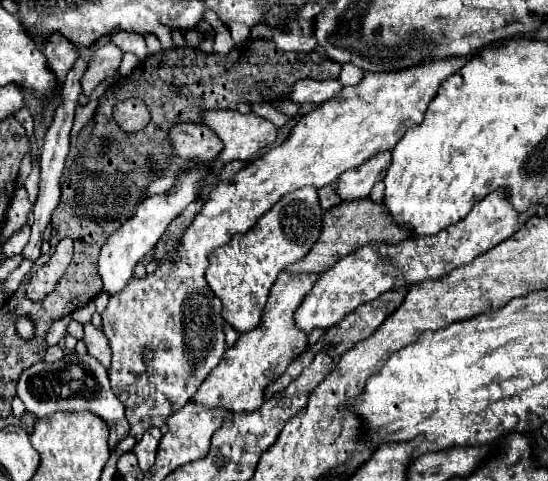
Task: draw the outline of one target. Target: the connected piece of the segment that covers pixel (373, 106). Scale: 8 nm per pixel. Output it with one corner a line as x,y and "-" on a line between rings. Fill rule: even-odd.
474,50
466,56
448,56
442,60
420,62
418,66
410,66
396,72
364,72
362,80
356,86
344,86
334,98
304,114
294,124
294,128
282,144
268,150
264,156
252,160
244,170
230,178
230,182
220,182
212,190
210,198
206,200
204,208
194,218
190,228
184,232
180,248
176,250
176,254
170,254
168,262
162,262
154,274
146,274
146,278
142,280
132,278
120,294
110,296
108,308
102,312
104,334
112,350
110,384
114,394
126,408
130,434
136,440
140,440
150,426
158,426
162,432
166,432
166,418
182,406
186,406
186,402
192,398
192,394
196,394
204,378
220,362
226,350
220,300
216,298
216,294
212,294
204,280
204,270
208,268
208,252
212,252
218,246
224,246
234,234
246,234
258,222
258,218
266,214
284,194
304,186
322,188
334,184
344,170
358,168
368,158
392,150
410,126
422,122
430,100
436,96
440,88
440,82
458,72
478,52
480,50

